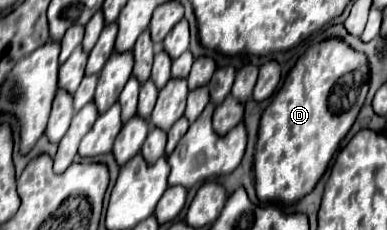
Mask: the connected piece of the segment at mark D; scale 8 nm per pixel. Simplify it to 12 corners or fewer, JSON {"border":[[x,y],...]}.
{"border":[[339,38],[307,48],[261,116],[255,188],[313,190],[369,90]]}

